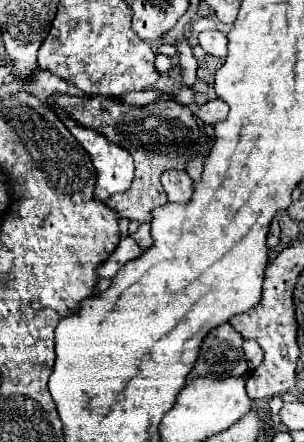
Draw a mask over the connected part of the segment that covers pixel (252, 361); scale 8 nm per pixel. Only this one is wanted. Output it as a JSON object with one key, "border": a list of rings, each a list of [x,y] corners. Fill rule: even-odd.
{"border":[[[246,340],[244,342],[244,354],[246,354],[246,362],[248,362],[248,368],[254,370],[256,366],[260,366],[262,358],[264,358],[264,352],[260,348],[258,342],[252,342],[252,340]]]}

